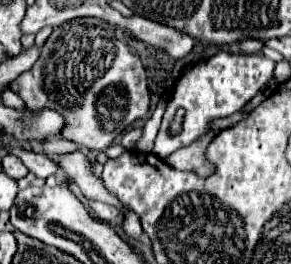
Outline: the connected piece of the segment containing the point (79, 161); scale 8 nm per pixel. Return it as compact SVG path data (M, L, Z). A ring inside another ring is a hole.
M76 151L70 155L64 155L60 159L62 169L74 179L74 183L80 187L80 191L84 193L86 199L94 199L94 201L104 201L110 205L116 205L122 209L122 205L100 185L100 179L94 173L94 165L88 159L88 155Z

